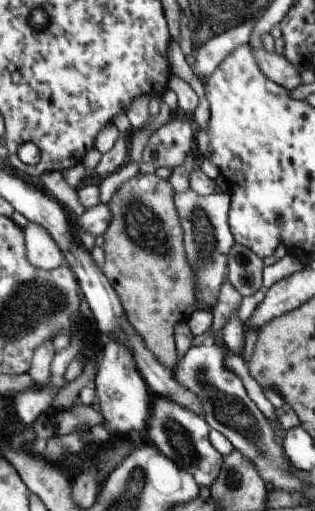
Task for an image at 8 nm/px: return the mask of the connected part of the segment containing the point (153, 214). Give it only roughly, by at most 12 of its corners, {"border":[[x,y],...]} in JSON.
{"border":[[167,180],[109,198],[101,270],[160,366],[198,310]]}

